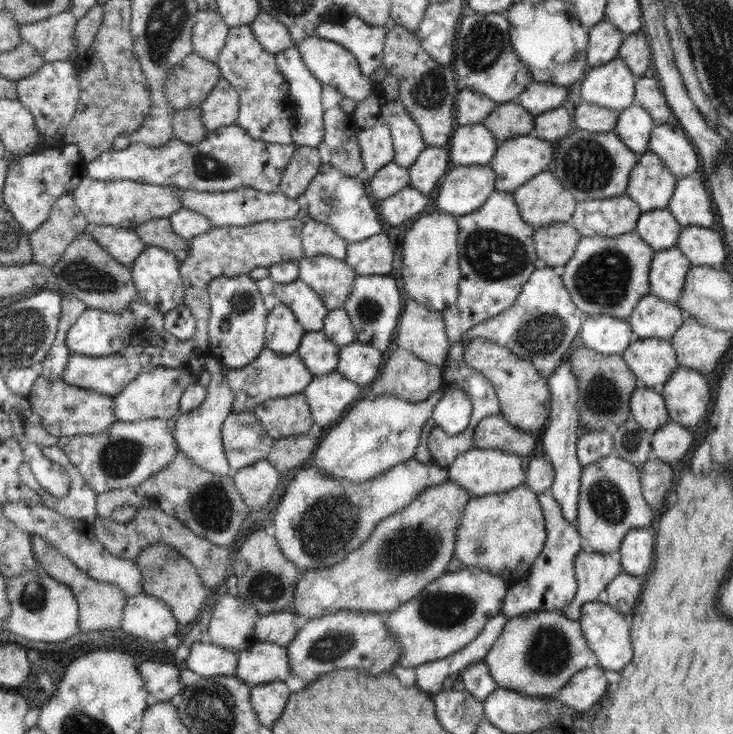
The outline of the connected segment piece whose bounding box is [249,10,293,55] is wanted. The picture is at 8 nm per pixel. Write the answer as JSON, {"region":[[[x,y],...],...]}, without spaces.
{"region":[[[261,10],[249,27],[256,40],[270,54],[275,55],[293,46],[288,28],[267,12]]]}

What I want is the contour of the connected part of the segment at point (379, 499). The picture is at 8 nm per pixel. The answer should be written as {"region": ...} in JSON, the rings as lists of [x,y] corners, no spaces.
{"region":[[[415,458],[392,466],[386,475],[381,475],[374,481],[362,484],[330,479],[321,474],[318,466],[302,467],[301,470],[298,470],[292,482],[288,484],[286,492],[280,500],[280,506],[276,510],[274,520],[268,522],[269,530],[276,538],[280,552],[295,564],[300,573],[308,569],[334,565],[350,554],[350,551],[356,550],[362,545],[381,520],[401,511],[412,500],[424,493],[427,490],[426,488],[436,486],[436,484],[444,484],[446,480],[449,480],[447,467],[438,466],[431,460],[428,463],[422,463]]]}

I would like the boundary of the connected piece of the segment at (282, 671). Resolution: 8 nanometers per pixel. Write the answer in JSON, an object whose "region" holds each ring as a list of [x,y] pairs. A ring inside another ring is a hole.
{"region":[[[257,640],[249,649],[237,653],[235,676],[250,687],[286,681],[292,675],[286,647]]]}

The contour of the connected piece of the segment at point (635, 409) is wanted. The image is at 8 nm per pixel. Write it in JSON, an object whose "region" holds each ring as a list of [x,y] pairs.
{"region":[[[639,383],[632,398],[630,398],[630,412],[633,419],[644,429],[656,432],[660,426],[670,422],[668,407],[659,389],[651,389]]]}

